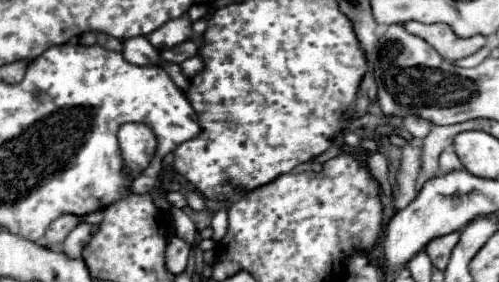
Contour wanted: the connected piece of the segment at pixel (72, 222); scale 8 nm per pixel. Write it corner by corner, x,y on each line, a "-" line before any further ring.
61,215
61,217
57,217
51,225
49,225
49,229
47,229
47,233
45,233
45,243
47,245
57,245
57,243
63,243
65,241
65,237
77,227
77,223
79,223
79,217
77,215

